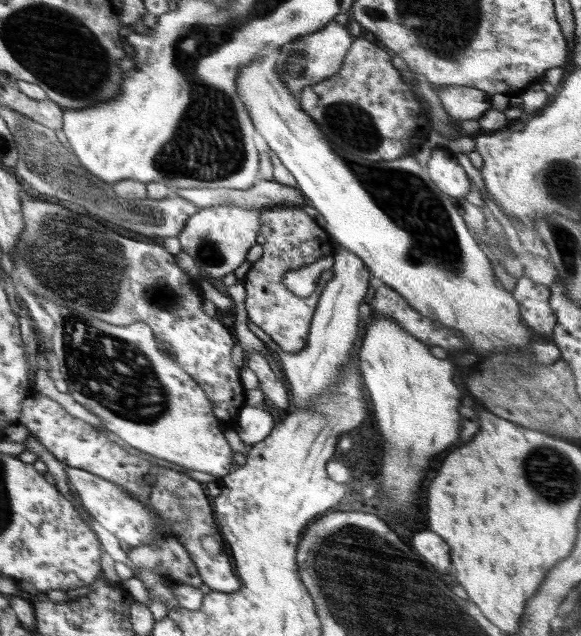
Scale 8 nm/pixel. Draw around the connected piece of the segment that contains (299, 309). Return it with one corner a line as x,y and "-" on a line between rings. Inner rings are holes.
276,206
260,213
260,234
264,236
263,255
250,266
244,278
245,310
247,317
258,325
278,348
286,354
296,354
306,346
311,321
317,308
321,293
333,277
327,270
318,278
316,290
308,297
298,297
284,287
284,275
290,269
300,269
323,257
332,256
336,250
329,233
311,219
300,206

